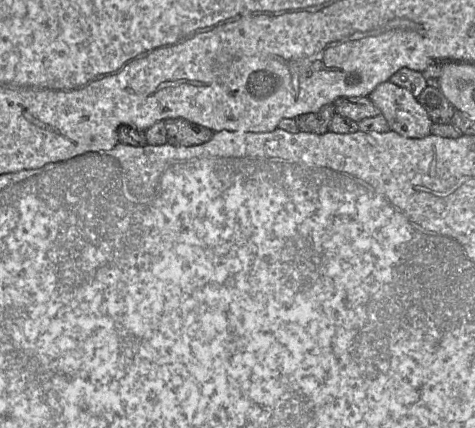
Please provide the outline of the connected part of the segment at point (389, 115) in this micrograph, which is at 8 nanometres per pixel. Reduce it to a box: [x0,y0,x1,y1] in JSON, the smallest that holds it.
[368,81,433,138]

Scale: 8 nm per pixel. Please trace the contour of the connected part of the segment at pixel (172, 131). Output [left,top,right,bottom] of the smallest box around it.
[165,118,221,146]

